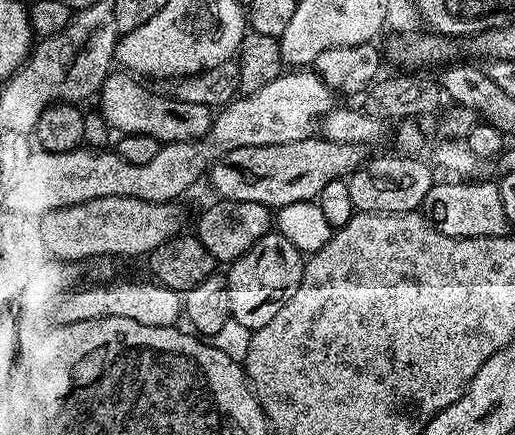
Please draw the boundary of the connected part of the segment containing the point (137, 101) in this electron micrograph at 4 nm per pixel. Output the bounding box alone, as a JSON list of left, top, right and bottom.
[98,70,213,144]

